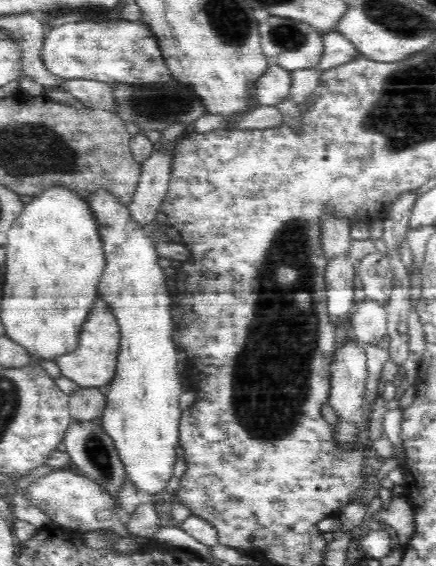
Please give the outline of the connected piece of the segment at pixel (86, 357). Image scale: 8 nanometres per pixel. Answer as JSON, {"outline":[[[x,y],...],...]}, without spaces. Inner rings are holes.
{"outline":[[[109,306],[94,307],[94,311],[89,314],[85,325],[78,350],[75,353],[70,353],[70,355],[64,355],[56,363],[60,367],[63,378],[72,380],[81,389],[100,388],[106,390],[116,376],[121,345],[120,328],[115,313]]]}

